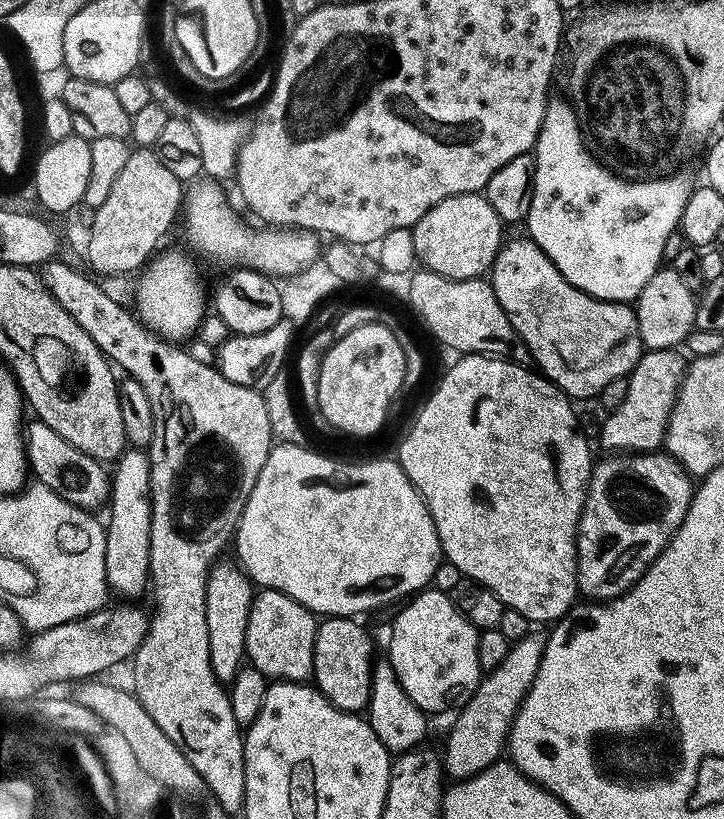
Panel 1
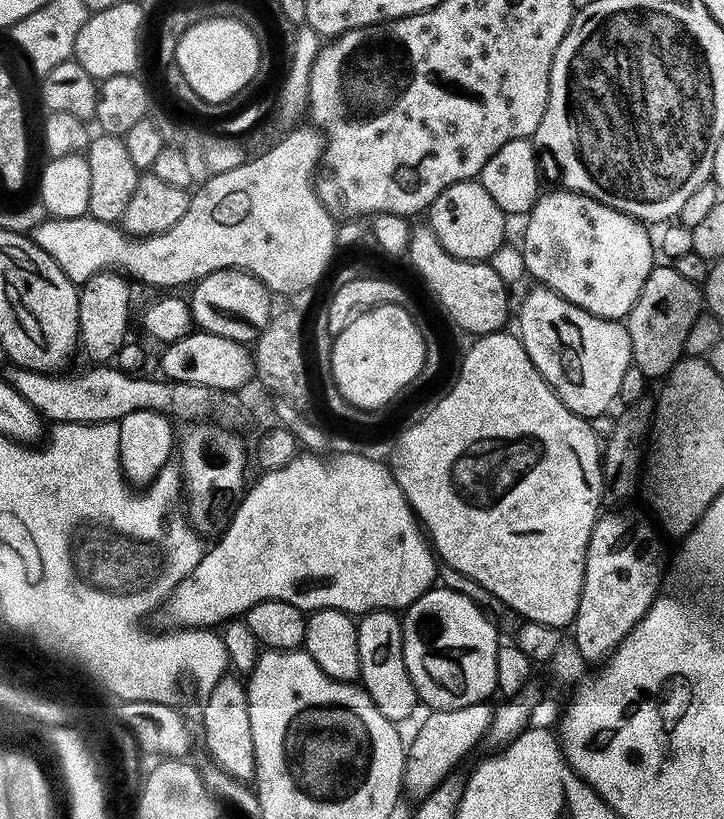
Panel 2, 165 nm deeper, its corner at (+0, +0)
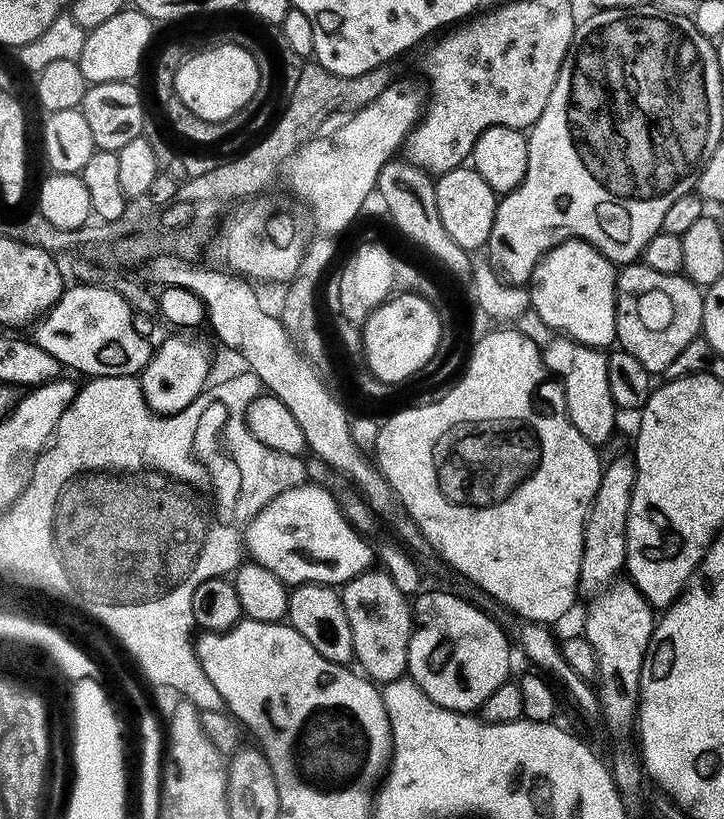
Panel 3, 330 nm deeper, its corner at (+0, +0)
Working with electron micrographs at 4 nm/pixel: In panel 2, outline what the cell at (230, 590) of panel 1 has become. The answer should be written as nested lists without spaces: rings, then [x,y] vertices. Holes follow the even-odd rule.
[[[225,674],[203,697],[204,709],[200,718],[204,722],[204,744],[212,755],[211,763],[235,780],[251,781],[256,775],[254,734],[250,734],[250,710],[245,681],[236,674]]]

